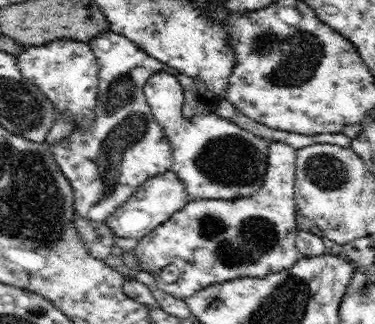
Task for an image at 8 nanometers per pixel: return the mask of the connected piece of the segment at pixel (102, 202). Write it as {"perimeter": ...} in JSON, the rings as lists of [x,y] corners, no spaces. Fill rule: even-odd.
{"perimeter":[[[110,29],[93,37],[89,41],[89,44],[99,63],[98,92],[96,95],[96,109],[94,109],[96,117],[94,117],[94,123],[90,125],[90,130],[84,130],[84,127],[81,127],[80,130],[74,129],[70,136],[51,144],[51,150],[61,172],[71,183],[77,215],[96,222],[106,222],[107,217],[110,217],[116,209],[124,205],[124,202],[133,193],[136,193],[136,190],[147,179],[170,171],[172,167],[173,151],[170,142],[164,136],[164,127],[154,119],[145,93],[143,92],[148,78],[158,72],[166,72],[177,77],[185,92],[183,115],[189,120],[195,116],[214,112],[217,103],[220,103],[221,99],[213,95],[201,79],[188,77],[177,69],[166,65],[164,62],[158,61],[155,57],[148,55],[134,41],[123,35],[114,33]]]}

